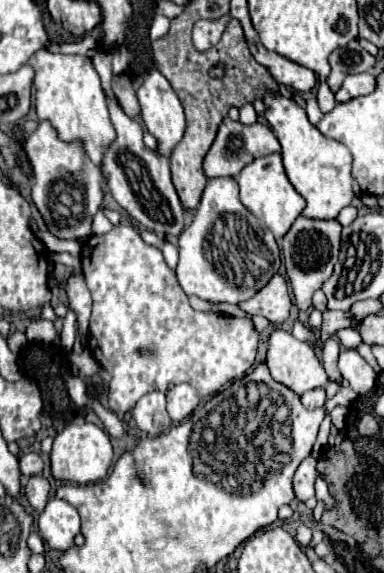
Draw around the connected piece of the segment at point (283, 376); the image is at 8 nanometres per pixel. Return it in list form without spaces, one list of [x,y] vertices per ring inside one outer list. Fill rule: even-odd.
[[[276,328],[270,334],[268,368],[274,380],[282,382],[296,394],[320,388],[328,382],[328,376],[310,344],[296,340],[290,332]]]

